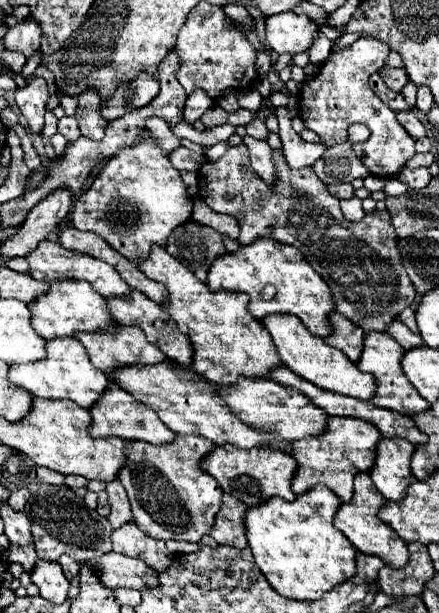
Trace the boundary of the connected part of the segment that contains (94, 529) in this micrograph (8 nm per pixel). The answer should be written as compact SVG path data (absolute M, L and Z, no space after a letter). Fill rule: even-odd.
M41 484L37 496L31 496L25 506L25 514L31 520L31 530L35 538L35 550L41 560L57 562L61 554L71 556L77 562L93 562L103 554L111 552L111 524L107 518L101 518L95 510L77 498L67 488L53 488Z

